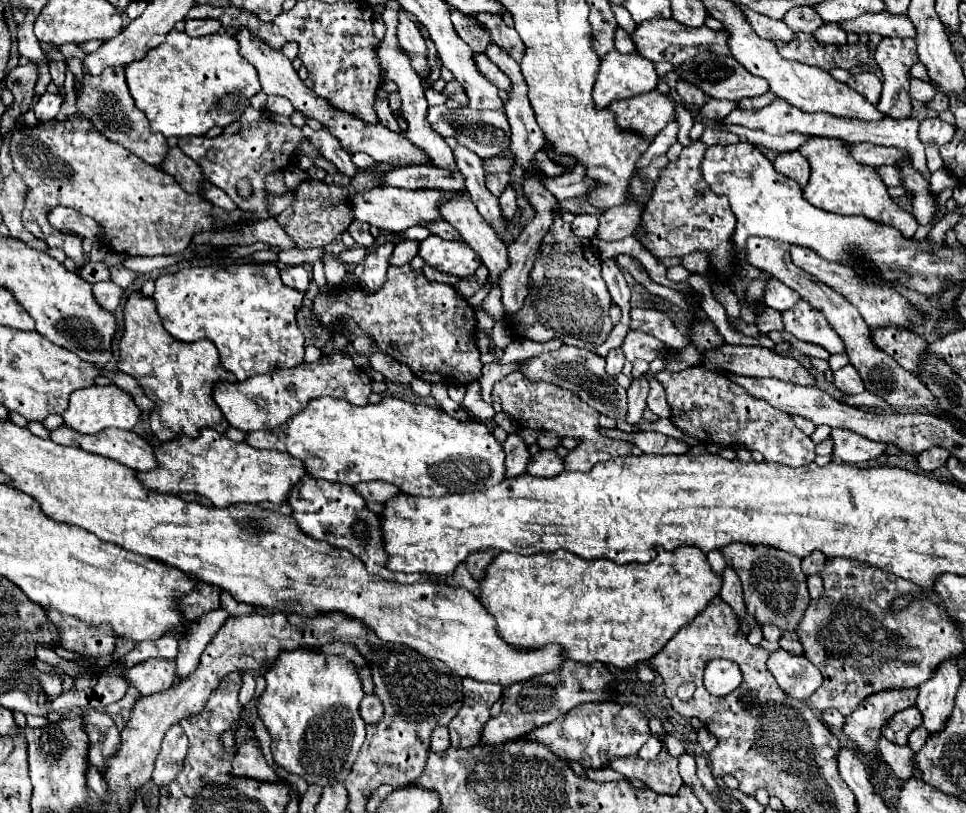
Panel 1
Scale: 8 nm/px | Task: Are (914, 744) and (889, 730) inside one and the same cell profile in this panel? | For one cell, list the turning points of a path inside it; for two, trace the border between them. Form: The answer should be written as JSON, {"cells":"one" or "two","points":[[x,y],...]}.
{"cells":"two","points":[[906,744],[908,737],[911,735],[911,732],[914,729],[916,729],[916,727],[922,725]]}

